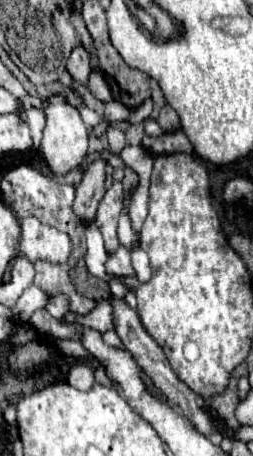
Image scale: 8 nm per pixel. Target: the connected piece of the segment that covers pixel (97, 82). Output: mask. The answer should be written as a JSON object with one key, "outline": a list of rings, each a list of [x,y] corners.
{"outline":[[[92,70],[90,80],[88,80],[88,88],[90,88],[90,92],[92,92],[98,100],[104,100],[104,102],[110,102],[110,100],[112,100],[110,88],[108,88],[104,76],[102,76],[98,70]]]}

